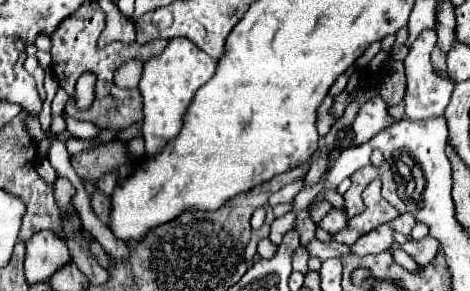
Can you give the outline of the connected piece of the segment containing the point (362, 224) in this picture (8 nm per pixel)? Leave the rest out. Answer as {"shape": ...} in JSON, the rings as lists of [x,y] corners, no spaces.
{"shape":[[[375,179],[373,183],[367,185],[367,189],[363,191],[363,203],[365,203],[365,209],[361,211],[361,215],[355,215],[353,219],[349,219],[349,225],[345,227],[345,231],[339,231],[337,235],[333,235],[335,241],[353,245],[365,233],[373,231],[375,227],[379,227],[379,225],[383,225],[387,221],[393,221],[399,215],[395,211],[395,207],[391,207],[381,197],[379,179]]]}

